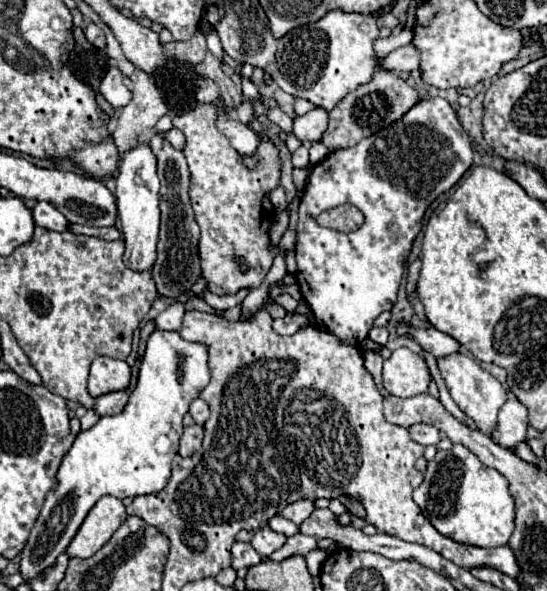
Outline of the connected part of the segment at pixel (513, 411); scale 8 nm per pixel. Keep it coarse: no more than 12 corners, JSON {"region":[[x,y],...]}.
{"region":[[518,399],[500,407],[490,439],[504,449],[526,441],[528,411]]}

